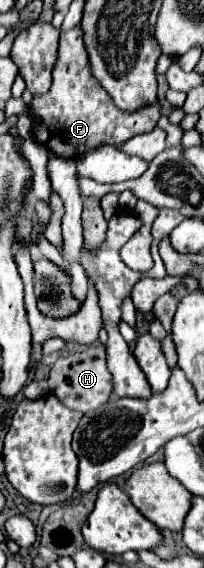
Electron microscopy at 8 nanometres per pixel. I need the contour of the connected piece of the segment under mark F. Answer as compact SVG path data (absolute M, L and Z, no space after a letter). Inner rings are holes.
M77 25L69 31L61 31L59 57L53 69L51 89L43 95L33 95L33 101L27 107L27 115L33 119L33 139L39 145L57 157L79 159L91 149L99 149L101 145L121 147L127 139L153 131L161 117L161 103L157 101L143 105L133 113L117 109L109 93L91 73L83 31Z

